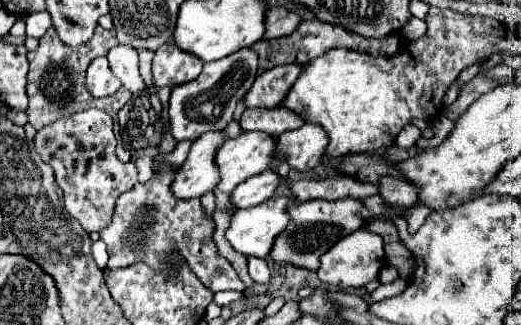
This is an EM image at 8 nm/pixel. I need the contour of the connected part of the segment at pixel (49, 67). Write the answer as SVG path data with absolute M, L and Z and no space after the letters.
M97 27L97 33L89 41L89 45L83 45L81 49L65 49L65 45L61 45L61 39L57 37L55 29L49 29L41 37L39 49L27 53L27 59L29 59L29 75L27 75L27 79L29 79L29 83L27 83L29 107L27 107L27 111L29 111L29 123L39 131L41 127L45 127L45 125L49 125L61 117L67 117L71 113L85 111L89 107L105 109L113 117L113 131L118 141L116 155L121 161L127 163L131 160L131 154L127 153L123 147L117 111L129 101L131 93L127 89L119 89L115 95L91 101L91 93L85 89L85 69L89 67L89 61L93 61L95 57L107 55L107 51L115 45L119 45L115 31L105 31L103 27Z

